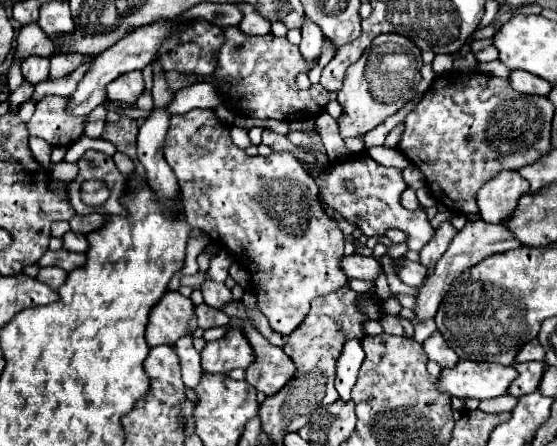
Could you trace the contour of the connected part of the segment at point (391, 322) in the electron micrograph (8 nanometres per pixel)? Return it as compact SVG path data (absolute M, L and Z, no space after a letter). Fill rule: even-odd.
M384 314L380 319L384 330L394 330L394 335L403 336L405 330L399 323L399 317L393 317L393 315Z

